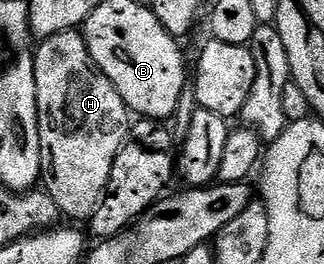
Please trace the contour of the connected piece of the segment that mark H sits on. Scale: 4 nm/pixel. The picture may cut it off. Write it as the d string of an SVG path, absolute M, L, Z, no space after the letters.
M79 29L58 32L43 39L34 50L34 80L36 81L36 103L40 125L40 145L43 153L52 161L52 179L46 185L46 193L58 204L65 219L87 220L108 191L110 172L118 152L130 138L130 111L118 96L114 84L92 62L90 52Z

